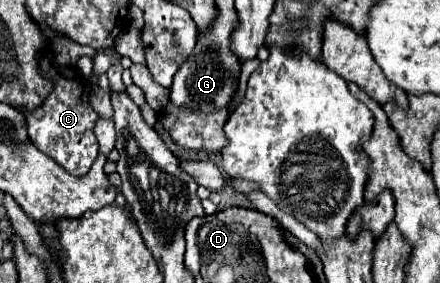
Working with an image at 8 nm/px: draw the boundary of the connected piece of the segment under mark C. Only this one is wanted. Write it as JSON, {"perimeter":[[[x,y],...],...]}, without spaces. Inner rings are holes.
{"perimeter":[[[45,39],[45,49],[39,53],[39,73],[53,83],[53,91],[47,95],[45,103],[35,109],[17,107],[25,117],[25,127],[29,139],[39,147],[39,151],[53,157],[65,171],[73,175],[87,175],[97,153],[99,145],[93,133],[93,127],[99,115],[93,111],[89,103],[89,87],[91,83],[81,77],[75,65],[59,65],[49,51],[49,41]]]}

